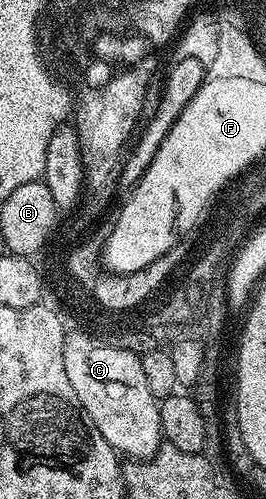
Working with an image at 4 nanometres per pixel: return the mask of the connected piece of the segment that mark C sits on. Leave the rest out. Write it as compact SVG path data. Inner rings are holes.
M73 339L66 346L65 375L69 375L81 401L89 409L94 426L118 454L129 455L132 460L147 460L156 453L163 443L159 401L145 380L143 358L138 352Z

